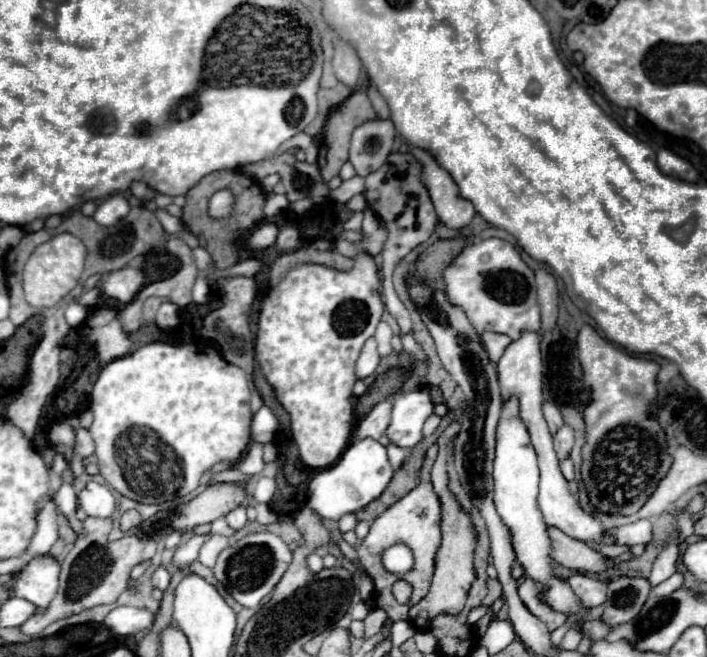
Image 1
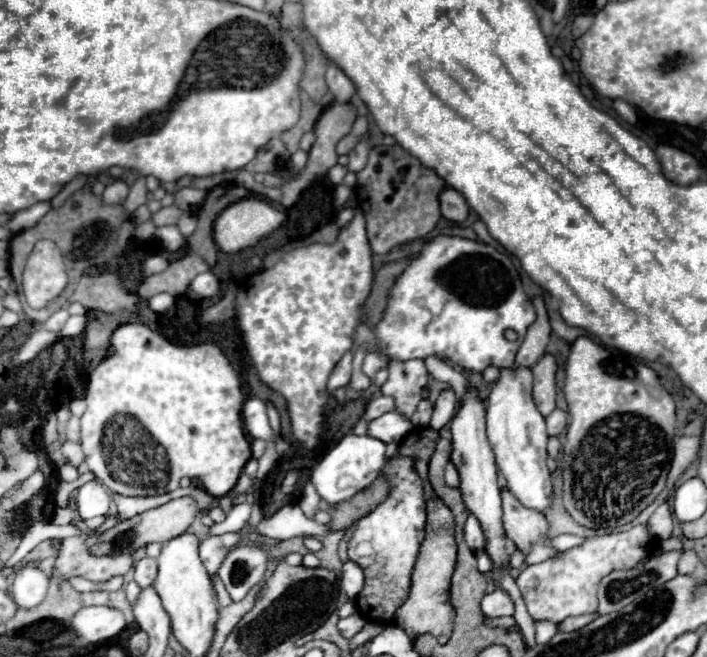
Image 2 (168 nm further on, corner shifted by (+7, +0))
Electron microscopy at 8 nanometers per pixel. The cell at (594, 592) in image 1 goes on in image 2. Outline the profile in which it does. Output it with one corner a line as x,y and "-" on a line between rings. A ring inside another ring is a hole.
646,524
634,526
620,534
606,534
588,538
584,544
560,552
546,562
528,566
520,572
516,584
524,596
530,616
538,620
550,620
560,624
568,616
580,616
594,612
598,608
598,582
614,570
630,570
640,560
644,560
654,546
654,536
648,532

